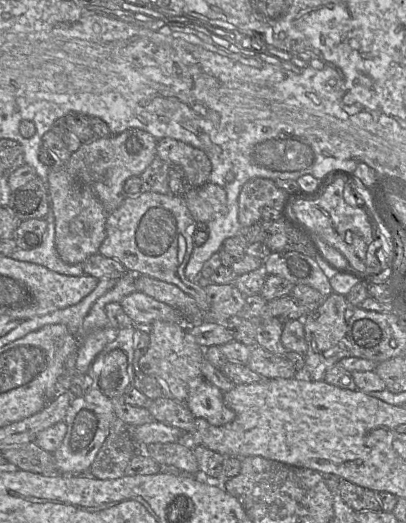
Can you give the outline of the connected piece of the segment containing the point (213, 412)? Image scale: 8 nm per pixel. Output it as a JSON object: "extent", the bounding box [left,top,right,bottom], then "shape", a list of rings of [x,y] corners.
{"extent":[185,375,235,426],"shape":[[[201,375],[189,382],[188,397],[185,405],[196,418],[202,418],[213,426],[223,426],[235,419],[235,412],[223,401],[223,392],[204,379]]]}

